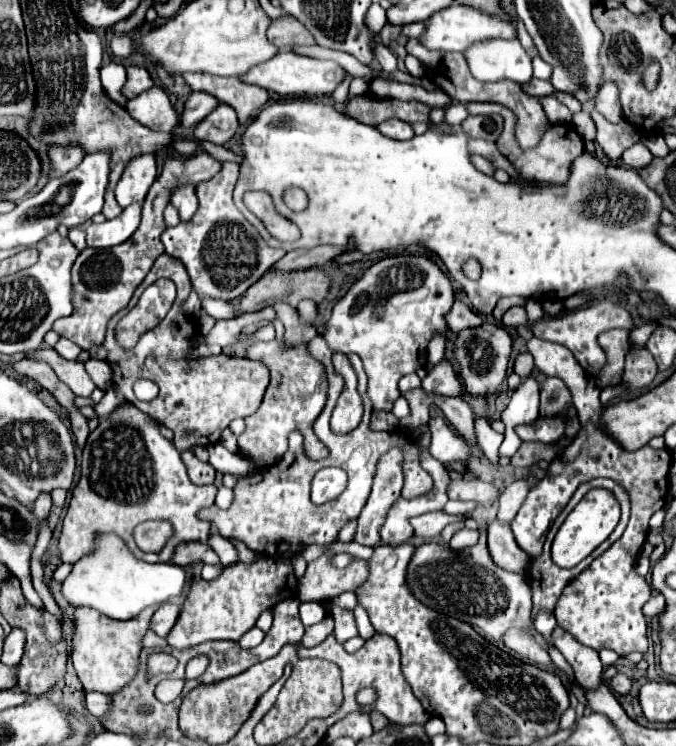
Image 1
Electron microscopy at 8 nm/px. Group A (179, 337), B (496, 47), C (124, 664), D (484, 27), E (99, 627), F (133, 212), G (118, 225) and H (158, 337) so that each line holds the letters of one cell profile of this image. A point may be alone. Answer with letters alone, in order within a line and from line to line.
A H
B
C E
D
F G

